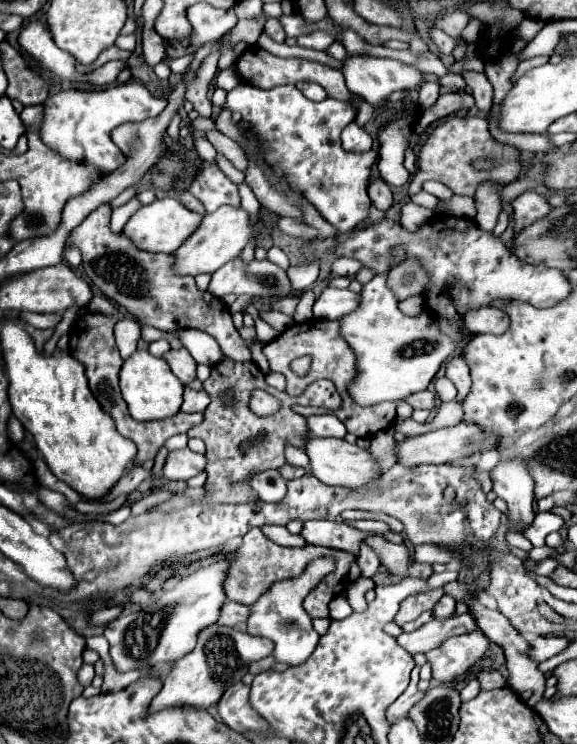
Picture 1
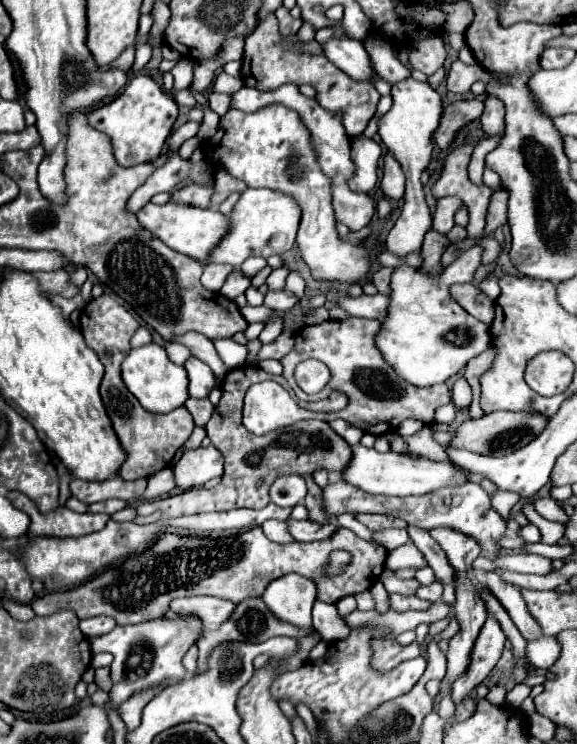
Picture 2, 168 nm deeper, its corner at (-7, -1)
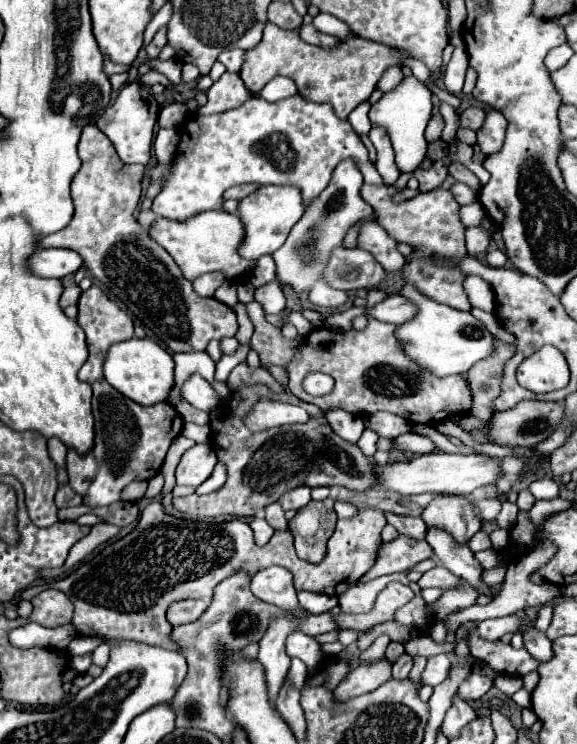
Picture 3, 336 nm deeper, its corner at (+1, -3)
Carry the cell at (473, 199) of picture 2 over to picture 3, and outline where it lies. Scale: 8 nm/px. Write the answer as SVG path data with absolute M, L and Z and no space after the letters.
M454 184L450 188L450 192L454 194L454 198L456 198L458 204L472 204L476 200L474 190L470 186L466 186L466 184Z

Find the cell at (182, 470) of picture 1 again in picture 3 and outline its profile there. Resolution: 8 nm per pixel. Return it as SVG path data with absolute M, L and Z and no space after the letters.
M194 444L184 452L176 468L176 484L198 488L214 470L216 452L210 444Z

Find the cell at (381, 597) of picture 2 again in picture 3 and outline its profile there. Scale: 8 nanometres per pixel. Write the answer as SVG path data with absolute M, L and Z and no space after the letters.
M378 660L372 664L360 664L354 672L350 672L342 684L338 684L338 688L334 688L334 700L336 702L344 702L350 698L356 698L360 694L372 692L376 690L380 684L390 680L390 670L392 670L392 662Z

